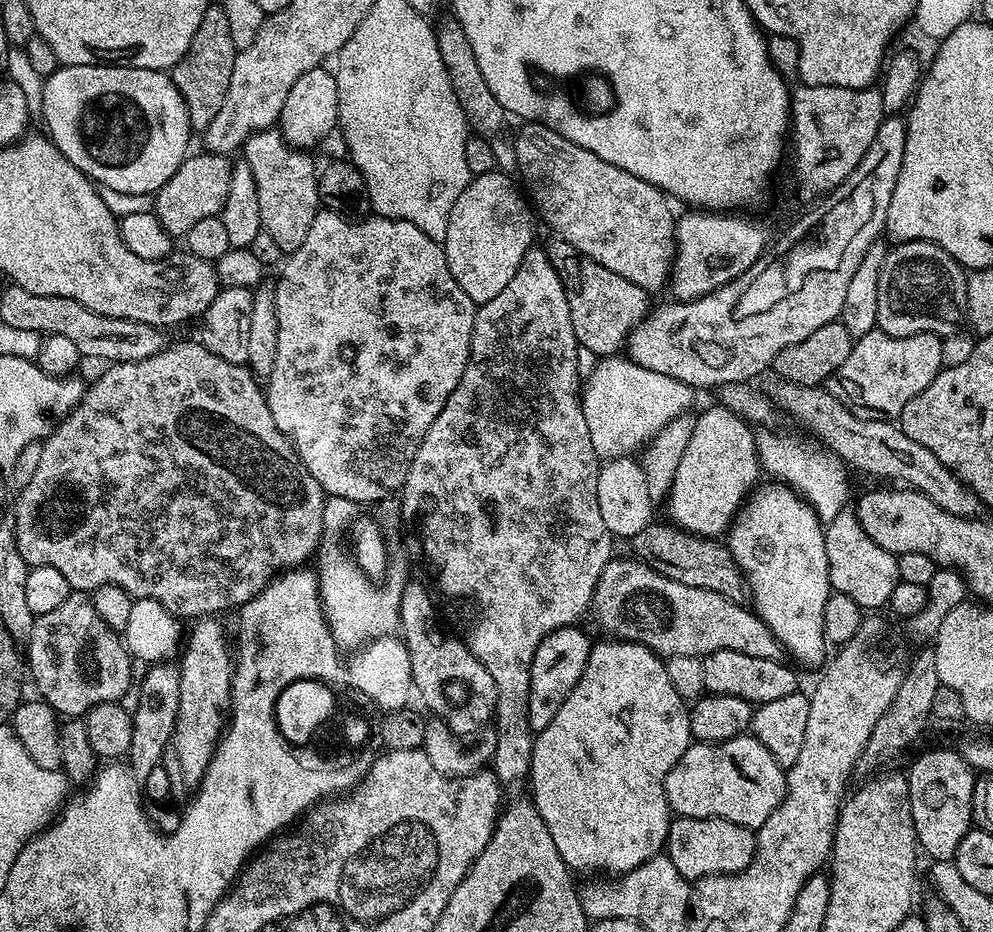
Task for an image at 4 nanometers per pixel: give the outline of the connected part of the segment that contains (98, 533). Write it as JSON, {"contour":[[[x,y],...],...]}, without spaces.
{"contour":[[[202,342],[176,344],[173,348],[172,345],[165,346],[162,351],[150,358],[142,358],[138,362],[122,362],[121,364],[112,362],[105,368],[108,369],[93,384],[90,384],[90,387],[85,391],[84,397],[80,399],[80,405],[65,420],[60,421],[43,441],[44,449],[42,450],[42,458],[39,459],[38,470],[35,471],[34,478],[27,483],[26,488],[22,489],[15,497],[16,545],[18,546],[18,554],[22,554],[22,558],[28,565],[34,568],[38,566],[54,566],[54,570],[59,570],[65,576],[69,586],[80,594],[91,594],[98,586],[118,586],[137,600],[157,600],[163,608],[177,618],[185,618],[184,616],[188,616],[187,618],[199,618],[224,614],[220,612],[226,611],[227,608],[232,608],[232,610],[239,609],[241,604],[254,599],[274,579],[278,570],[291,570],[307,565],[309,563],[307,560],[312,555],[312,559],[317,555],[318,549],[321,547],[320,535],[325,535],[326,532],[324,527],[326,493],[317,480],[310,479],[308,471],[304,469],[304,465],[296,457],[296,452],[292,449],[291,442],[278,430],[278,426],[274,426],[274,414],[270,414],[270,406],[268,405],[265,389],[262,387],[261,381],[253,375],[251,369],[243,364],[226,362],[226,358],[218,358],[218,354],[210,354],[210,350],[206,350],[206,346]]]}

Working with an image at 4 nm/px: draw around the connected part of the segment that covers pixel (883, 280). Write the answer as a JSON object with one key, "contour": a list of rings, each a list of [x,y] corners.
{"contour":[[[925,240],[896,244],[882,262],[882,274],[878,274],[877,329],[891,336],[957,335],[963,329],[960,327],[965,327],[968,315],[967,281],[965,269],[937,244]]]}

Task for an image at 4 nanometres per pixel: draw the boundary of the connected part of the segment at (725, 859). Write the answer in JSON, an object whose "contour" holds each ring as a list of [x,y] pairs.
{"contour":[[[682,816],[673,819],[668,831],[666,854],[674,866],[678,866],[678,874],[690,882],[695,882],[707,876],[732,876],[736,872],[742,872],[750,866],[750,862],[756,853],[756,833],[746,826],[738,826],[734,822],[726,822],[722,818],[690,818]]]}

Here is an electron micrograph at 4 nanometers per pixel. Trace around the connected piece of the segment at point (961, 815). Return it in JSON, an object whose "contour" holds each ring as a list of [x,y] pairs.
{"contour":[[[932,748],[906,768],[906,775],[919,851],[923,855],[925,852],[932,862],[952,860],[958,850],[958,842],[962,842],[973,827],[972,803],[977,773],[964,761],[959,751]]]}

